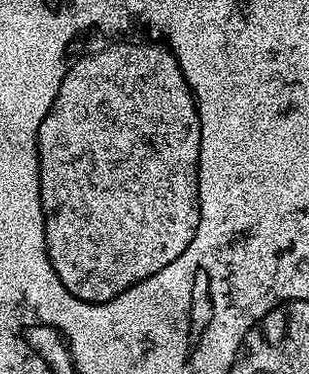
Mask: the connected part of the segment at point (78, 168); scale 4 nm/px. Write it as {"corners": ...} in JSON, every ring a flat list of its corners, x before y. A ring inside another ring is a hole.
{"corners":[[118,46,118,49,106,49,106,53,98,53,98,57,89,57,89,58,86,58,86,61,82,61,82,65,78,65,78,69,74,69,74,73,70,73,70,77,67,77,67,79,66,79,66,84,65,84,65,85,61,85,61,87,59,87,59,89,58,89,58,90,56,90,56,91,54,91,54,92,53,92,53,93,52,93,52,99,54,99,54,101,53,101,53,103,52,103,52,107,51,107,51,109,50,109,50,111,49,111,49,112,48,112,48,113,47,113,47,114,46,114,46,115,45,115,45,117,44,117,44,119,43,119,43,120,42,120,42,118,41,118,41,119,40,119,40,120,39,120,39,123,38,123,38,124,37,124,37,127,36,127,36,128,37,128,37,130,38,130,38,174,39,174,39,175,40,175,40,199,41,199,41,200,42,200,42,210,43,210,43,211,44,211,44,223,45,223,45,224,46,224,46,229,47,229,47,230,48,230,48,232,50,232,50,242,49,242,49,243,47,243,47,245,46,245,46,250,47,250,47,251,48,251,48,259,49,259,49,260,50,260,50,262,51,262,51,263,52,263,52,267,53,267,53,268,54,268,54,270,55,270,55,271,56,271,56,275,57,275,57,276,58,276,58,278,59,278,59,279,60,279,60,283,64,283,64,287,68,287,68,291,69,291,69,292,70,292,70,293,71,293,71,294,72,294,72,295,76,295,76,299,80,299,80,300,81,300,81,301,87,301,87,302,88,302,88,303,92,303,92,304,93,304,93,305,95,305,95,304,96,304,96,303,104,303,104,302,105,302,105,301,110,301,110,300,111,300,111,299,113,299,113,297,115,297,115,296,116,296,116,295,120,295,120,294,121,294,121,293,123,293,123,292,124,292,124,291,128,291,128,287,132,287,132,286,133,286,133,285,135,285,135,284,136,284,136,283,140,283,140,282,141,282,141,281,143,281,143,280,144,280,144,279,148,279,148,278,149,278,149,277,151,277,151,276,152,276,152,275,156,275,156,271,160,271,160,267,168,267,168,263,172,263,172,259,176,259,176,255,180,255,180,254,181,254,181,253,182,253,182,252,184,252,184,250,186,250,186,248,187,248,187,247,188,247,188,243,189,243,189,242,190,242,190,240,191,240,191,239,192,239,192,235,196,235,196,227,197,227,197,226,198,226,198,220,199,220,199,219,200,219,200,207,199,207,199,206,198,206,198,160,199,160,199,159,200,159,200,127,198,127,198,126,197,126,197,121,174,121,174,133,122,133,122,101,100,101,100,87,116,87,116,69,118,69,118,67,120,67,120,71,122,71,122,73,124,73,124,75,126,75,126,77,128,77,128,85,132,85,132,95,188,95,188,99,190,99,190,93,186,93,186,85,182,85,182,77,178,77,178,69,174,69,174,61,170,61,170,57,166,57,166,53,163,53,163,52,162,52,162,51,161,51,161,49,154,49,154,48,151,48,151,49,130,49,130,47,129,47,129,46]]}

